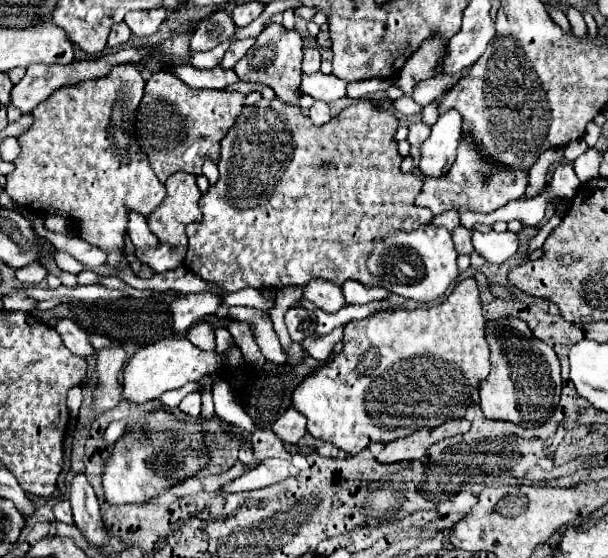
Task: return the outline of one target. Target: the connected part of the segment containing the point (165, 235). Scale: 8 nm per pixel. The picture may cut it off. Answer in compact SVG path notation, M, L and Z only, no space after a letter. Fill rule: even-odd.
M175 172L173 176L169 176L165 188L167 196L161 206L157 206L149 214L147 224L151 232L159 238L159 242L185 246L185 226L203 218L199 210L201 192L197 188L195 176L187 172Z

